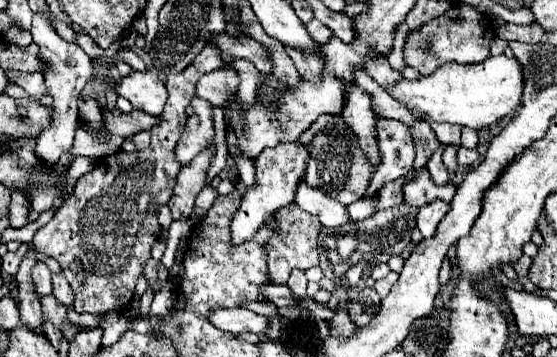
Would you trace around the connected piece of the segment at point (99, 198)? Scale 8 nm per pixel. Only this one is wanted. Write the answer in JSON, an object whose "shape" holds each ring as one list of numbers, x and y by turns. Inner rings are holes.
{"shape":[[208,43,184,71,180,71,176,75,168,75,166,77,168,103,166,103,166,109,162,113,160,125,152,129,150,147,146,147,144,151,138,151,138,153,120,151,120,153,114,153,114,155,100,159,98,165,90,173,82,175,76,181,74,193,66,199,64,207,60,207,56,211,56,215,44,227,40,227,38,233,34,235,34,241,32,241,34,247,44,255,54,257,62,265,63,273,74,291,74,309,78,313,104,315,104,313,116,311,120,314,129,308,130,299,132,299,134,287,136,287,136,279,150,259,152,243,160,237,160,223,158,223,158,209,156,207,166,205,168,199,172,197,172,191,176,185,176,175,182,167,174,157,174,147,176,147,176,143,186,127,186,119,188,119,186,107,190,105,190,101,194,97,196,81,204,73,214,71,218,67,222,67,222,51,218,49,216,43],[74,257,78,257,86,267,86,279,82,283,76,281,76,277,69,269]]}

